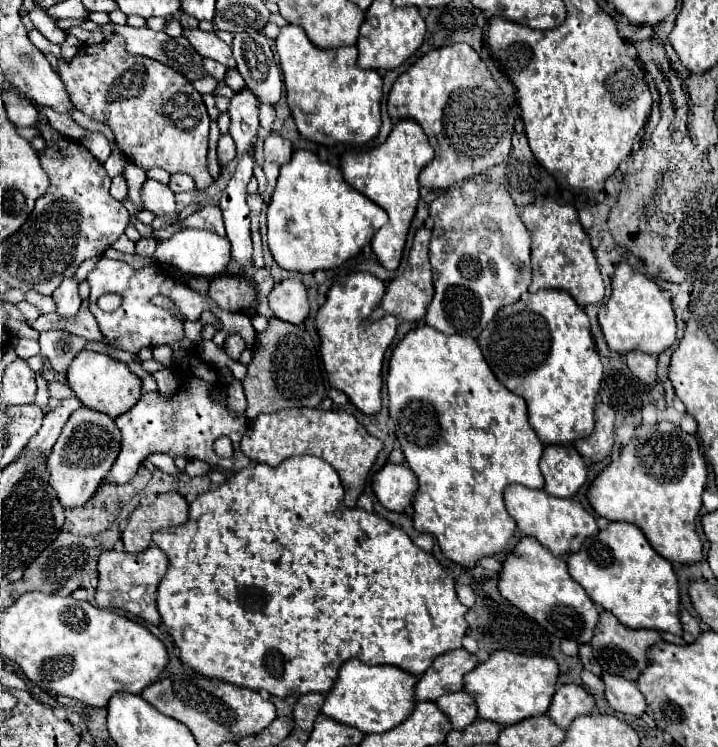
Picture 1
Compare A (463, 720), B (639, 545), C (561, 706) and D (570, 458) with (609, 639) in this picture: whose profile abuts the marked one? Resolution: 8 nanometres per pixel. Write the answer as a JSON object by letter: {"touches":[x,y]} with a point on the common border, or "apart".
{"A":"apart","B":{"touches":[626,625]},"C":"apart","D":"apart"}

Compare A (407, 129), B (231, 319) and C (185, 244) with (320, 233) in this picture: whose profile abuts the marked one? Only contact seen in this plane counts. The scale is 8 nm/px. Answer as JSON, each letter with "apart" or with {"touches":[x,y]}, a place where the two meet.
{"A":{"touches":[369,199]},"B":"apart","C":"apart"}

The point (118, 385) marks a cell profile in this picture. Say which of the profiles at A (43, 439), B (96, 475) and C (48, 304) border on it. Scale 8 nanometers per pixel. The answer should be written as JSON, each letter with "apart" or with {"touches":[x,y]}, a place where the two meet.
{"A":{"touches":[78,399]},"B":{"touches":[99,411]},"C":"apart"}

